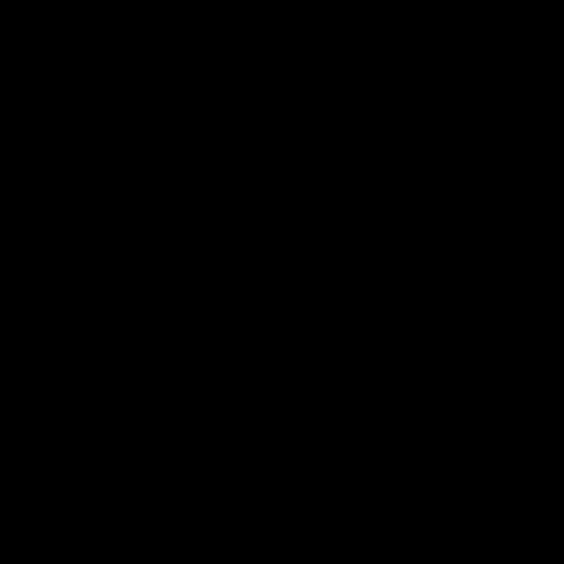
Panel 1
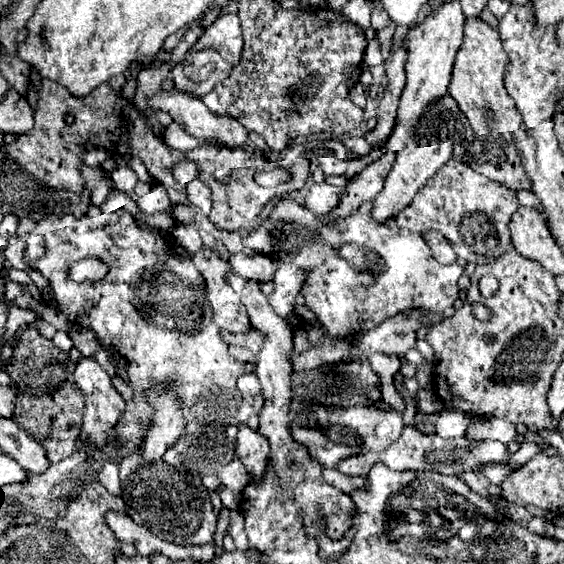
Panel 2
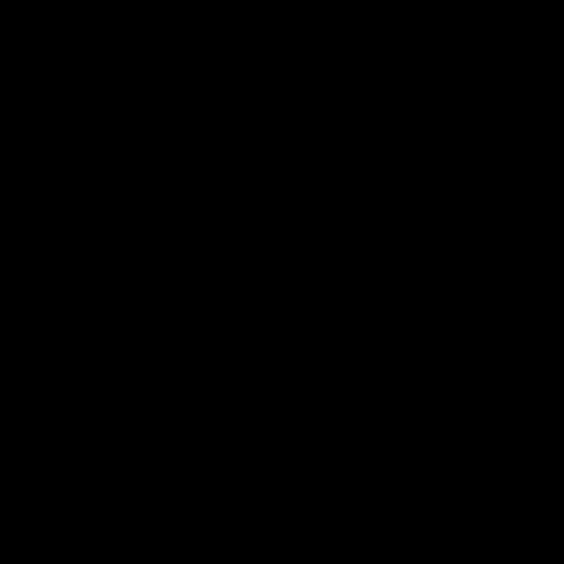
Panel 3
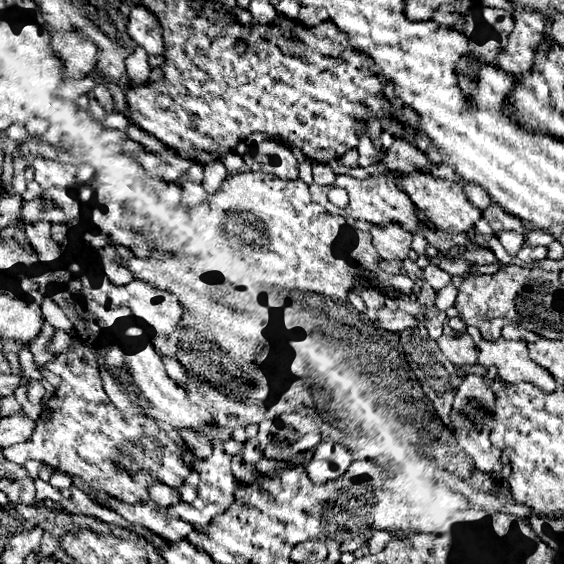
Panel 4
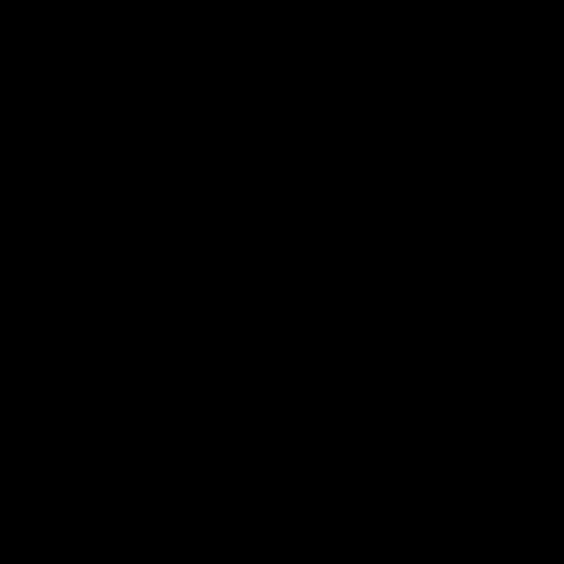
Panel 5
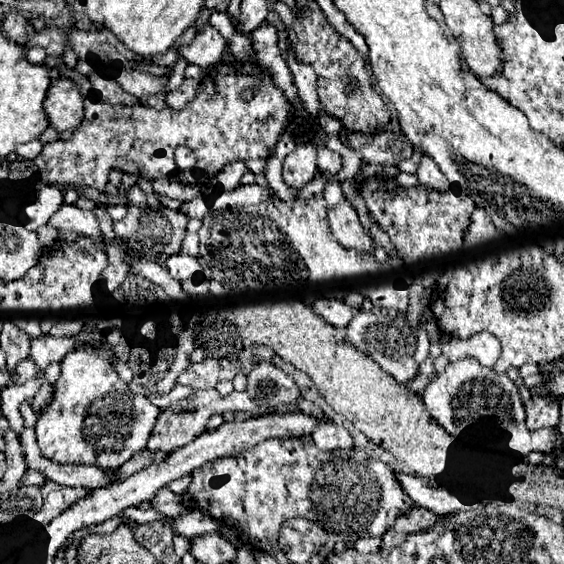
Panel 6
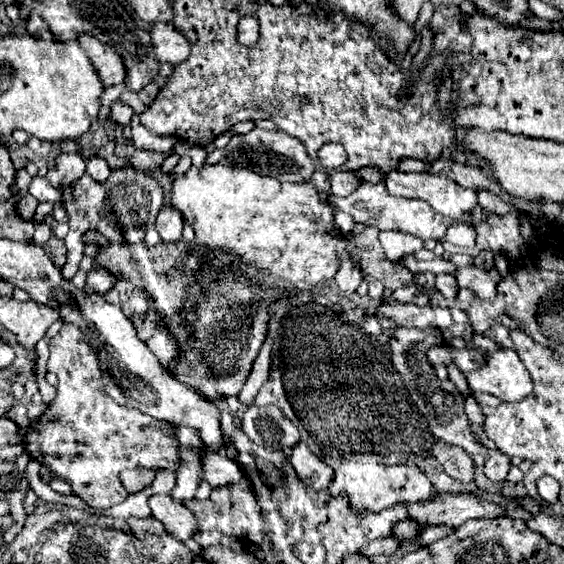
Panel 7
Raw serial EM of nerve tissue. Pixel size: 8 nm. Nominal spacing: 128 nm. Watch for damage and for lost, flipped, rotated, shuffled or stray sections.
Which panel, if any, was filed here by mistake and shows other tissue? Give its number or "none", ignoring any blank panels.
none

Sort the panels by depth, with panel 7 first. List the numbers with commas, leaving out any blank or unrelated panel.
7, 4, 6, 2

